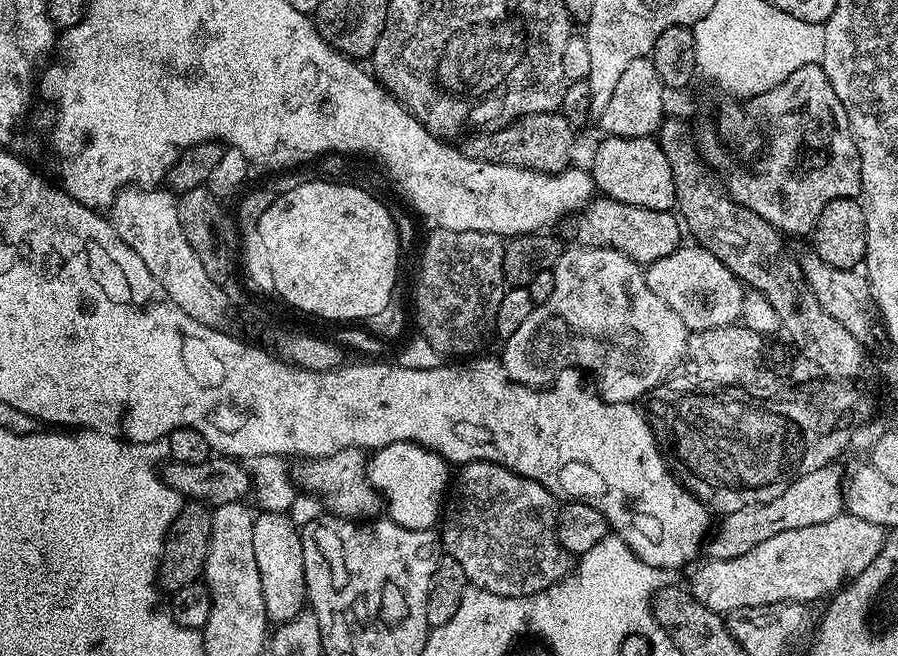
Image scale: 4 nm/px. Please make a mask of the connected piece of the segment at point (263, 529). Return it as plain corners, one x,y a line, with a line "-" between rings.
265,510
254,519
254,558
258,561
258,578
262,578
262,598
266,601
269,621
284,624
305,611
308,599
306,566
302,562
302,538
287,512

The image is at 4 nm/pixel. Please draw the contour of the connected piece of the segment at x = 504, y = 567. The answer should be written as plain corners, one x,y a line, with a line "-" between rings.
481,460
463,465
457,472
460,473
457,476
455,473
454,479
450,484
450,491
446,496
446,507
442,512
442,523
439,525
438,535
442,541
443,551
447,555
452,556
454,562
459,562
462,565
462,570
466,570
466,578
473,589
489,592
490,594
498,594
499,596
533,596
539,592
549,591
557,582
573,571
573,557
558,542
558,534
556,533
558,500
557,497
552,495
550,490
546,490
546,486
542,486
525,476
519,476
516,472
511,472
509,468
503,468
500,464
491,464

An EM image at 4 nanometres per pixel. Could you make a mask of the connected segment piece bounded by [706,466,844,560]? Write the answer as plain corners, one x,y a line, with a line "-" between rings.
836,466
822,470
810,470
810,474
802,474
774,502
759,504
753,508
743,508
727,513
720,525
715,525
706,544
706,552
713,560
722,558
738,558
746,554
758,542
766,542
766,538
774,538
774,534
782,534
782,530
798,530
802,526
814,526
822,522
830,522
830,518
841,515
844,508
842,476

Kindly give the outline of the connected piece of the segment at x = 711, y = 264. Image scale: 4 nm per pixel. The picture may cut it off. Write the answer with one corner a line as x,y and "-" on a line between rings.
699,246
691,247
676,248
666,254
666,258
658,258
658,262
647,265
644,268
646,286
674,310
692,332
733,327
744,311
745,289
714,254

